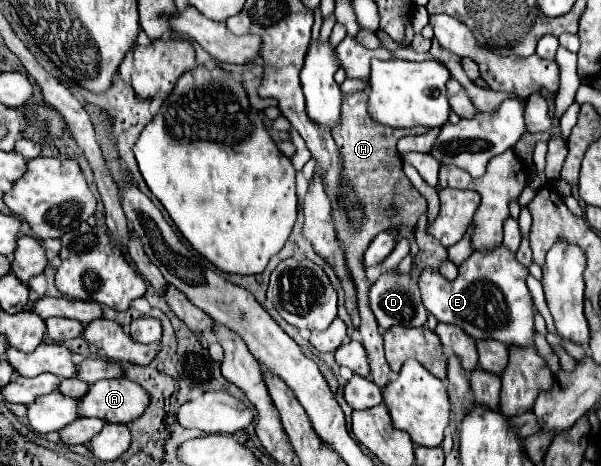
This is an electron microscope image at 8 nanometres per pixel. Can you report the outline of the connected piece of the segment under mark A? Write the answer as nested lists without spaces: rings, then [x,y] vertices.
[[[102,379],[90,385],[88,395],[78,399],[80,417],[98,417],[108,423],[130,423],[148,407],[148,393],[130,379]]]

